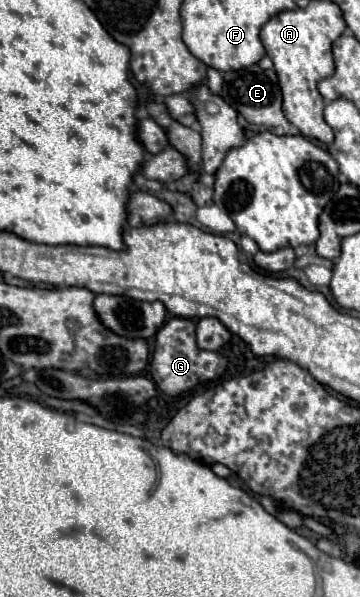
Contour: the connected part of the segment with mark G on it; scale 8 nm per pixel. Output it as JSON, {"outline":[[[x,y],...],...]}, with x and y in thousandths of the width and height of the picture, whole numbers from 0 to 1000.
{"outline":[[[475,533],[431,566],[431,586],[419,603],[419,630],[442,653],[464,663],[497,663],[558,640],[608,633],[625,623],[631,603],[603,590],[553,586],[542,580],[542,539],[514,533]]]}

